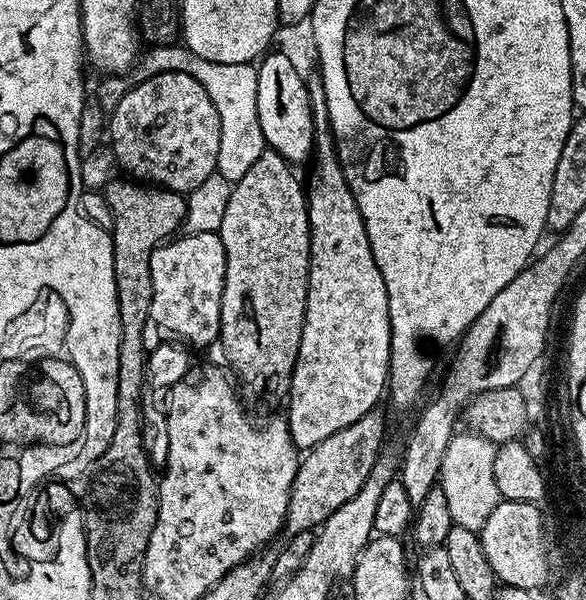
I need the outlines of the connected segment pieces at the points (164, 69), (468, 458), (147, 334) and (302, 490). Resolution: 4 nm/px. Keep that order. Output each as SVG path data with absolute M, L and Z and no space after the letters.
M169 42L153 45L152 50L145 49L127 71L118 75L101 77L96 86L94 102L98 104L106 118L117 109L118 102L134 86L162 73L189 73L206 90L214 103L219 118L219 150L217 175L233 184L241 180L246 170L258 160L266 150L257 116L257 67L251 63L216 63L199 58L183 44Z
M475 434L463 435L453 435L450 446L446 450L446 458L442 462L438 485L445 491L453 525L479 533L486 518L490 518L490 514L502 499L494 482L494 458L497 445Z
M219 232L180 234L157 246L150 258L152 301L149 322L143 330L145 345L157 341L155 324L162 331L181 336L181 341L188 340L200 348L206 348L216 340L220 334L220 303L225 274L226 250Z
M373 410L358 418L358 422L338 430L338 434L330 434L330 438L307 449L306 455L299 461L297 476L292 484L283 531L293 536L319 529L330 514L342 506L342 502L350 502L350 498L362 490L366 474L370 474L374 462L380 457L385 443L383 440L384 416L380 410Z

